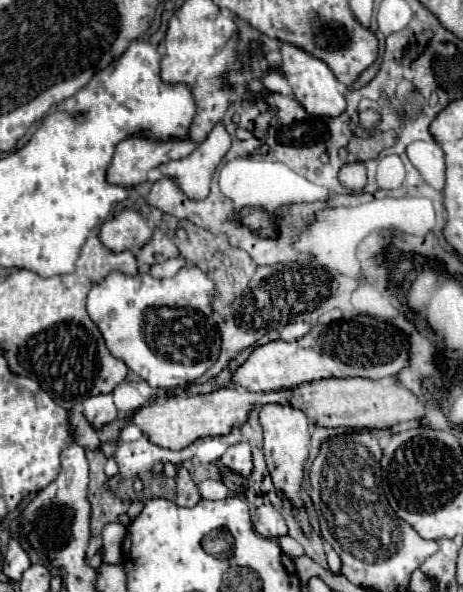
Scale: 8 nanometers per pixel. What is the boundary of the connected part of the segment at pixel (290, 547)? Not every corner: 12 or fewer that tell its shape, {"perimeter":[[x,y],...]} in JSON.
{"perimeter":[[280,536],[280,548],[290,558],[304,554],[302,544],[292,536]]}

